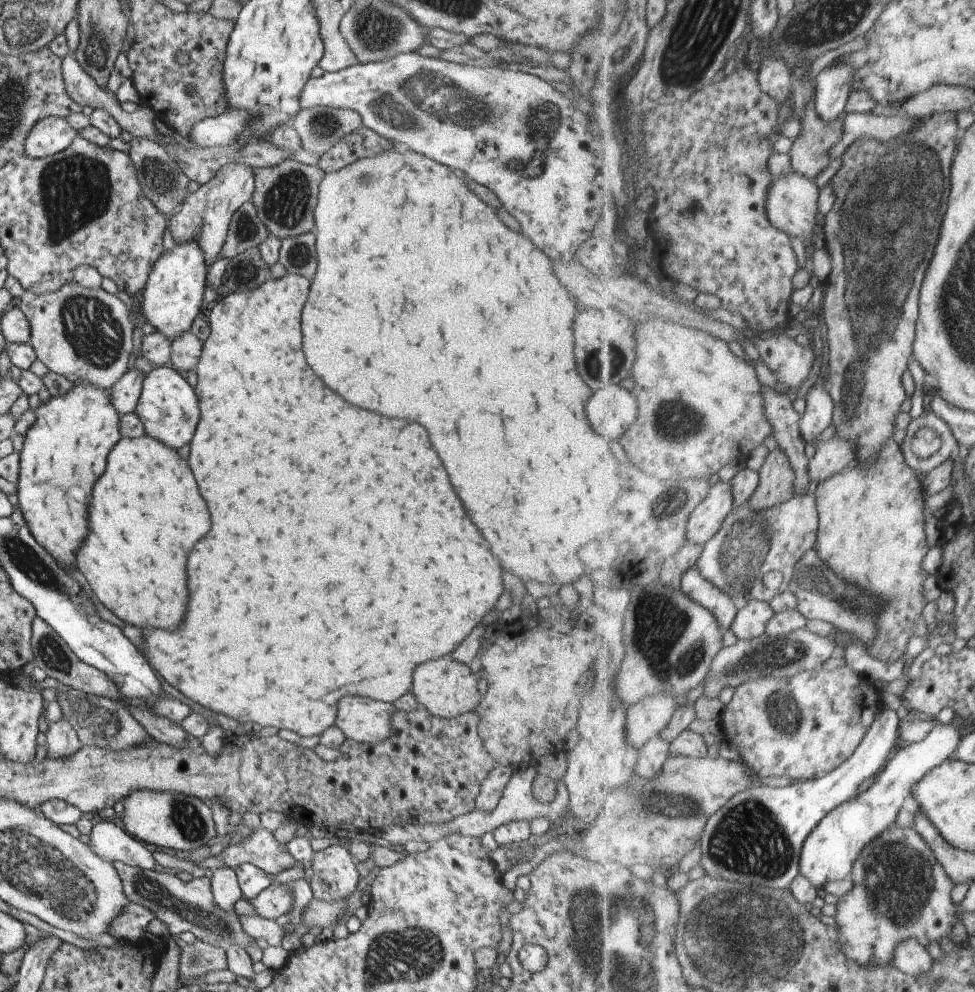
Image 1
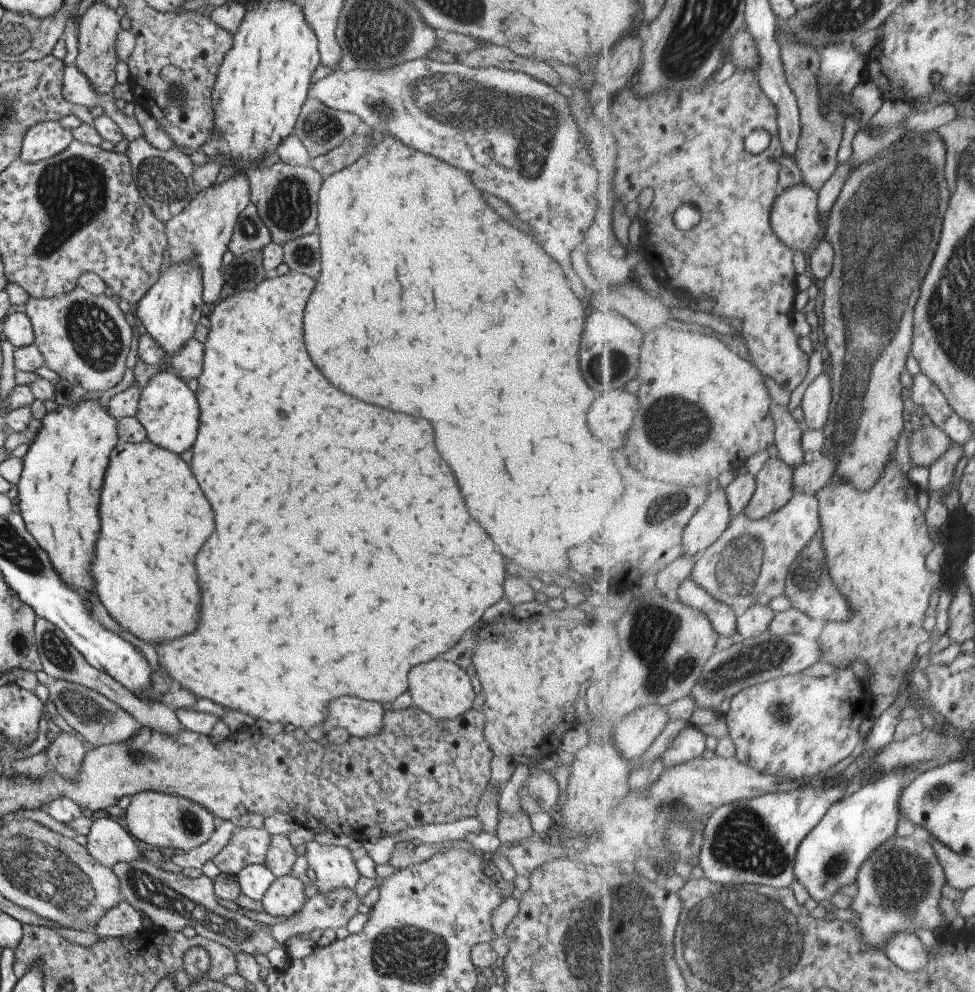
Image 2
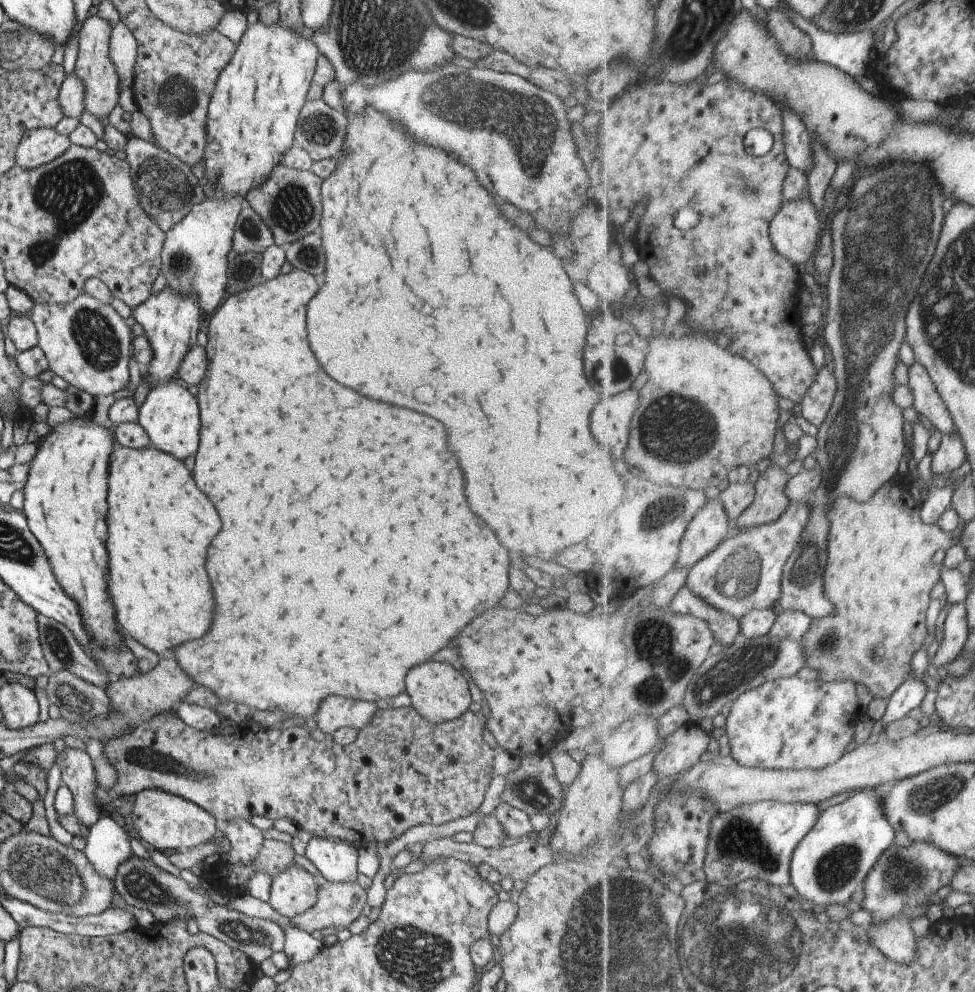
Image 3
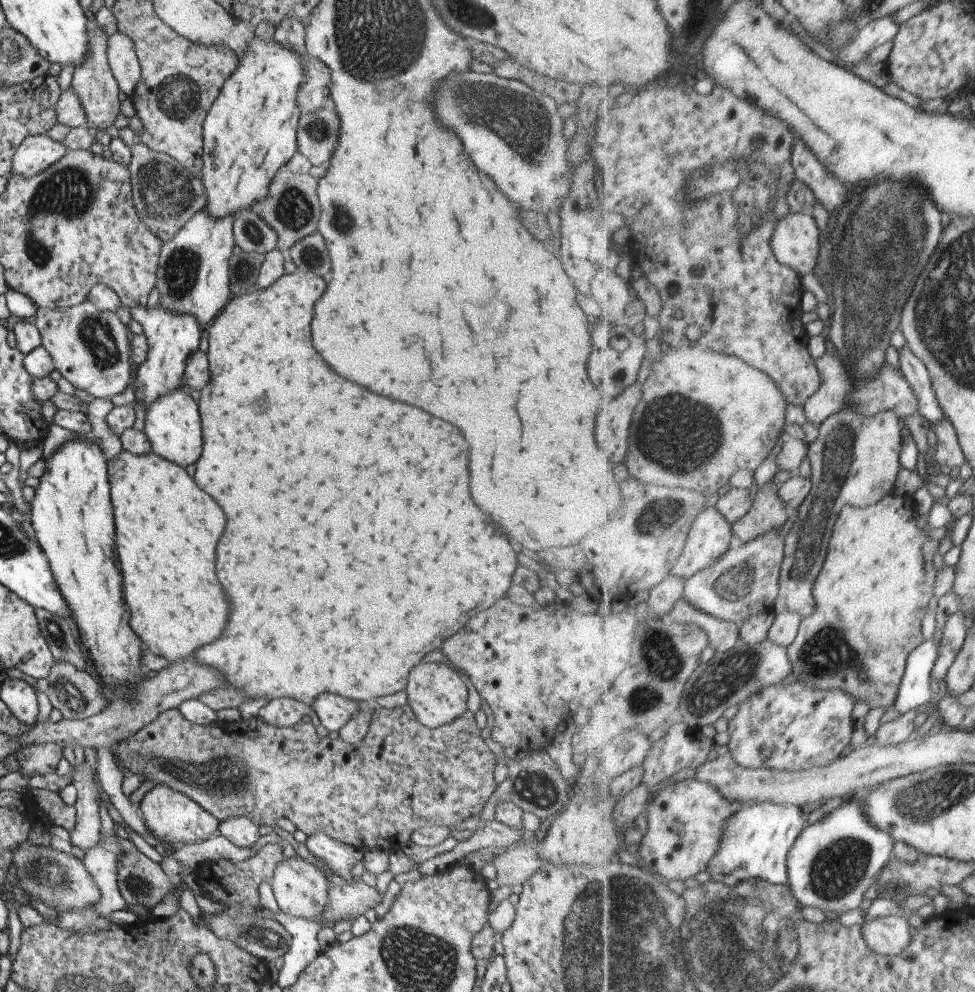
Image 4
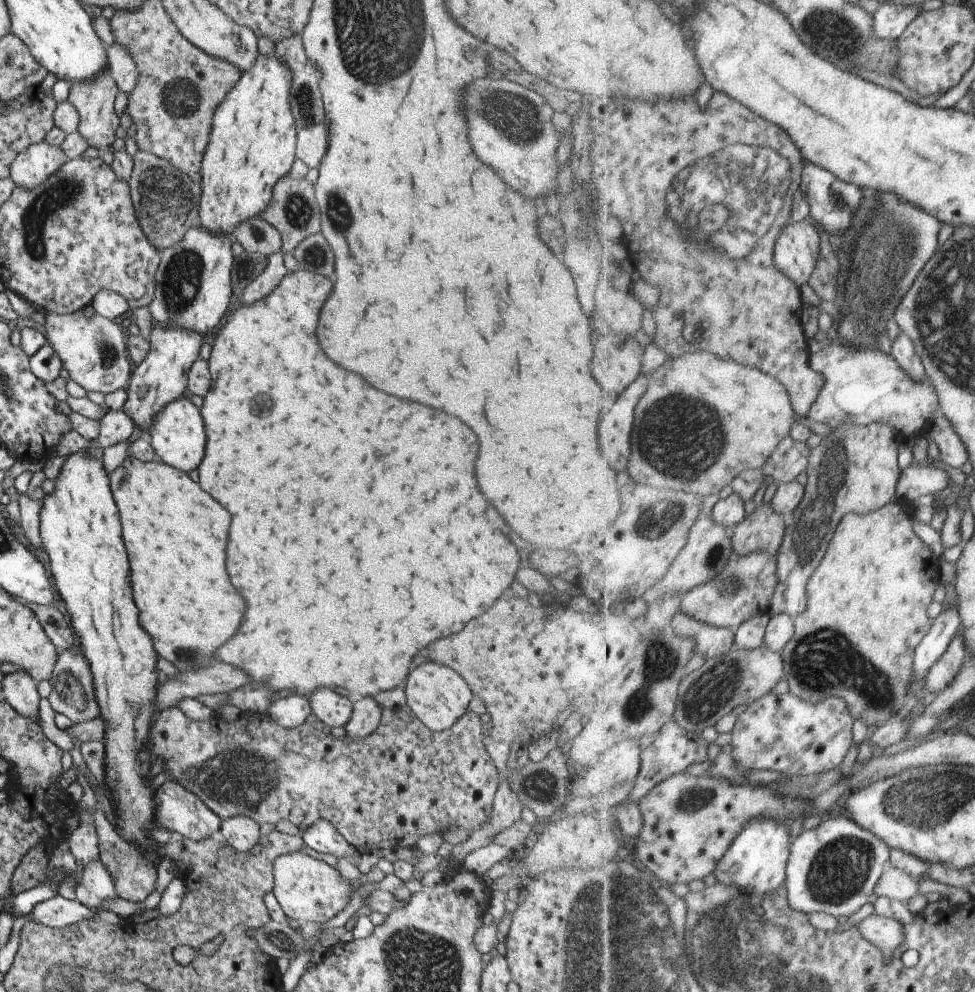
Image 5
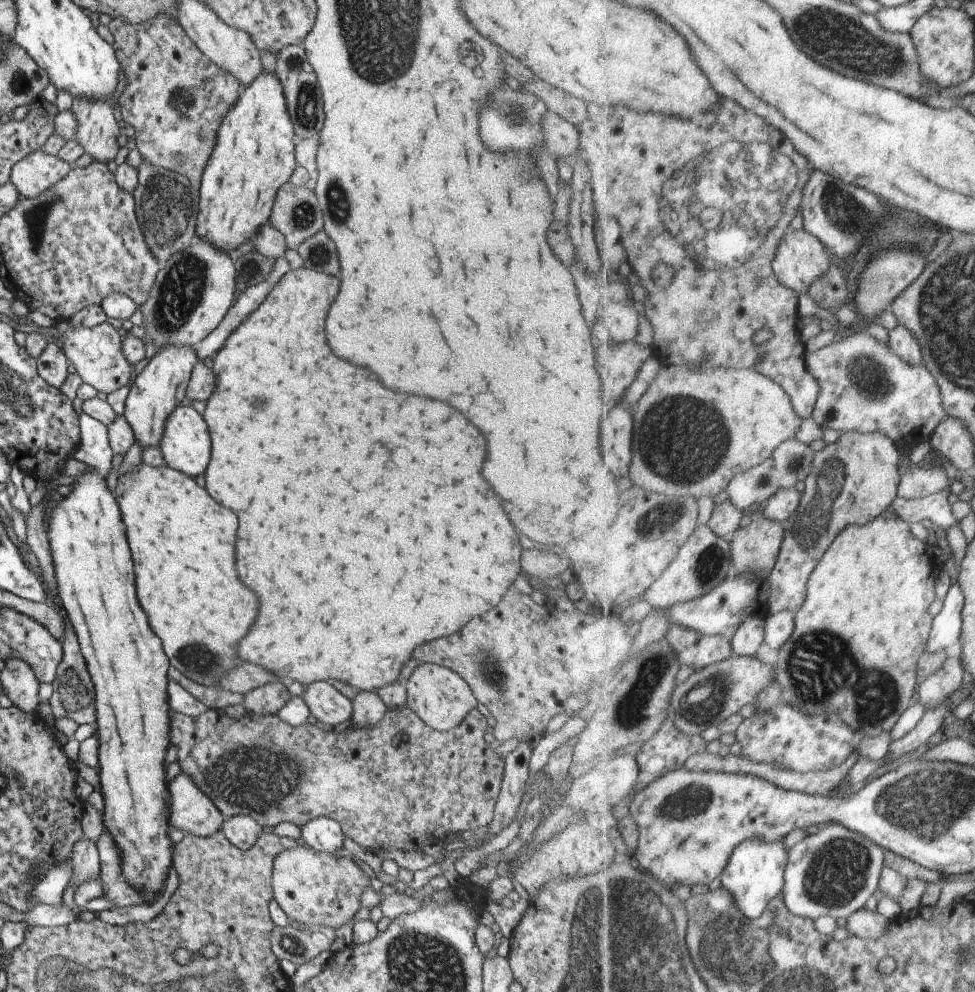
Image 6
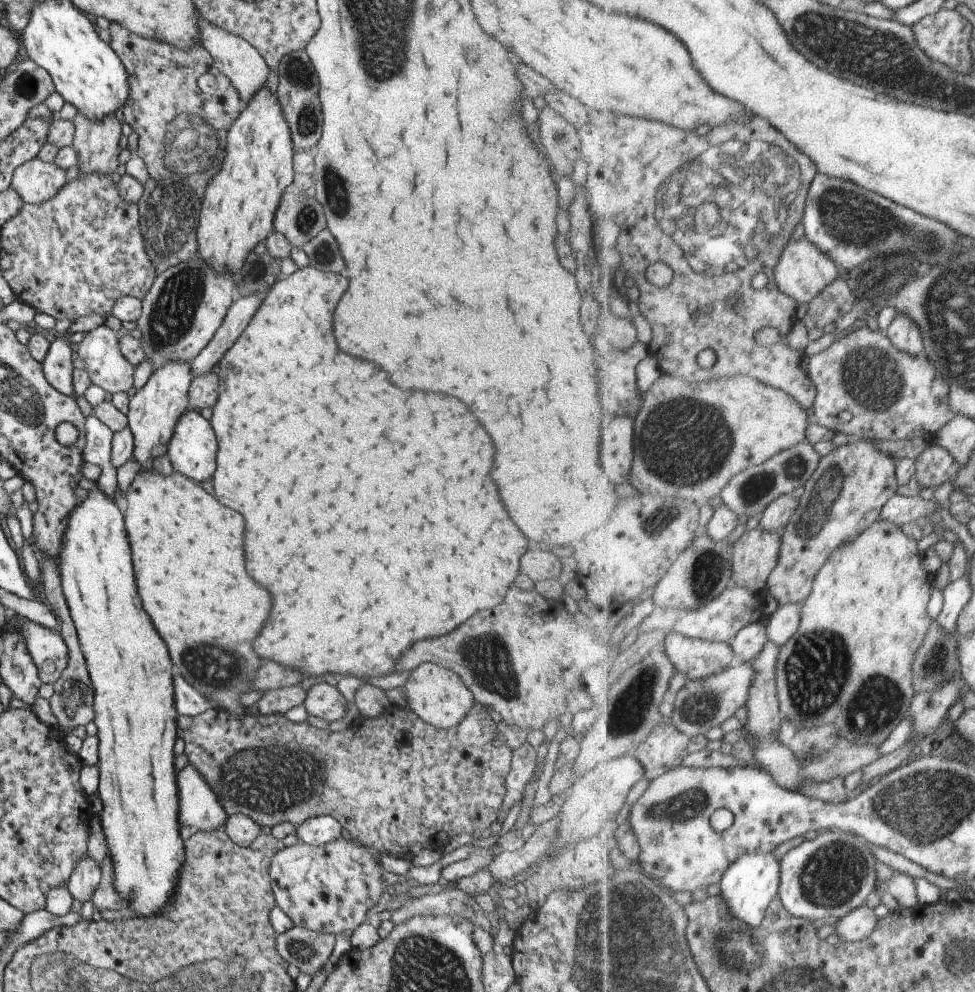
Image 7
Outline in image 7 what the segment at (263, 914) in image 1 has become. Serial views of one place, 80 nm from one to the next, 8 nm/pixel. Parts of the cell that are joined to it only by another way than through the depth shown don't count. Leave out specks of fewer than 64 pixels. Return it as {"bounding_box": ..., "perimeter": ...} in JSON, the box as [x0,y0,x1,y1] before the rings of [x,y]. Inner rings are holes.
{"bounding_box":[268,836,387,938],"perimeter":[[[341,836],[321,846],[311,846],[303,841],[283,847],[273,855],[268,868],[270,889],[274,896],[275,906],[291,920],[295,927],[301,927],[326,935],[343,934],[350,938],[351,933],[363,922],[367,912],[379,902],[386,891],[387,883],[381,877],[383,868],[367,851],[367,847],[357,839],[345,839]]]}

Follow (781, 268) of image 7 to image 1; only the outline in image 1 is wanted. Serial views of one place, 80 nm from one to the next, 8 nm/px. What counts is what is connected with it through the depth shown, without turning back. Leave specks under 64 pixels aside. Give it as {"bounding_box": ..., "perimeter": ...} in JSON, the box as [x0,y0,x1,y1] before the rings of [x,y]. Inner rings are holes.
{"bounding_box":[767,171,820,245],"perimeter":[[[795,171],[778,179],[769,191],[770,197],[767,204],[769,220],[790,237],[798,238],[807,245],[812,238],[815,226],[817,226],[817,200],[819,200],[820,189],[815,184],[815,181]]]}

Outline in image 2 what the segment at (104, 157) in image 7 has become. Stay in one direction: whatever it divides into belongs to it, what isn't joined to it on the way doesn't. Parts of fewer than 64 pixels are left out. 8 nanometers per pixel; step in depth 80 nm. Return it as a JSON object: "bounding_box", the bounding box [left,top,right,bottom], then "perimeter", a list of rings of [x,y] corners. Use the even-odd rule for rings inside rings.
{"bounding_box":[73,3,121,95],"perimeter":[[[102,3],[93,4],[81,16],[78,27],[78,53],[73,64],[89,81],[91,88],[98,95],[112,95],[111,89],[115,86],[115,64],[117,57],[114,53],[114,42],[121,20],[115,12],[108,10]]]}

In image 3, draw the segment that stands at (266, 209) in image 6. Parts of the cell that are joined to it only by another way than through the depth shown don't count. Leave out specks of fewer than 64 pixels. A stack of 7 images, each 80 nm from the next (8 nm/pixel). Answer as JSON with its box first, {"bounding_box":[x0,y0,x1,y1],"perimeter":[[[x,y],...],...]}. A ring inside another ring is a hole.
{"bounding_box":[204,20,318,198],"perimeter":[[[257,20],[244,30],[231,60],[220,70],[204,120],[204,176],[210,184],[221,190],[223,197],[237,195],[244,198],[267,178],[271,169],[279,164],[281,157],[295,144],[297,117],[305,103],[318,58],[318,50],[310,38],[301,37],[289,27],[280,25],[278,20],[272,26],[264,26]]]}

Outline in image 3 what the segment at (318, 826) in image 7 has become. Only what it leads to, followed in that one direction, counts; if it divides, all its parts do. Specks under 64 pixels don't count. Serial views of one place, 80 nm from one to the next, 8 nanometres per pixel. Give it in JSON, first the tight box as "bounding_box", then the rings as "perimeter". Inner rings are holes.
{"bounding_box":[304,836,358,883],"perimeter":[[[313,836],[306,843],[304,857],[320,872],[321,876],[333,883],[355,881],[358,849],[349,843],[333,842]]]}

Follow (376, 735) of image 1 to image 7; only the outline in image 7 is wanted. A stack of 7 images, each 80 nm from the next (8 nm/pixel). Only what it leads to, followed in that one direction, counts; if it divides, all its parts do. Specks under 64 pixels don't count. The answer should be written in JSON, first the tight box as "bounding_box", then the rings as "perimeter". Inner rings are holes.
{"bounding_box":[303,683,345,722],"perimeter":[[[320,683],[308,688],[303,705],[309,715],[331,722],[344,716],[345,704],[343,696],[336,688],[329,683]]]}

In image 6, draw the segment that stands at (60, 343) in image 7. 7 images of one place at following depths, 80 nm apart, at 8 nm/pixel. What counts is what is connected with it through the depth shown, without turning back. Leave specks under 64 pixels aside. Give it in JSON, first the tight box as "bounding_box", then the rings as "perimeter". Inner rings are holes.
{"bounding_box":[35,342,69,389],"perimeter":[[[53,342],[45,345],[43,352],[35,359],[37,374],[53,388],[59,389],[66,379],[69,364],[64,352]]]}

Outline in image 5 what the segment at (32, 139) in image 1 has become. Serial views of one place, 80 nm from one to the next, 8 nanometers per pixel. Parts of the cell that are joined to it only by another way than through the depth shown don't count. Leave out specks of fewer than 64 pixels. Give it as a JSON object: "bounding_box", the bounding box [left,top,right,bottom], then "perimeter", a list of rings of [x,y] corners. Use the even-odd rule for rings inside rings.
{"bounding_box":[9,140,66,189],"perimeter":[[[43,140],[30,144],[13,159],[9,177],[15,186],[32,189],[57,172],[66,161],[59,147],[50,146]]]}

